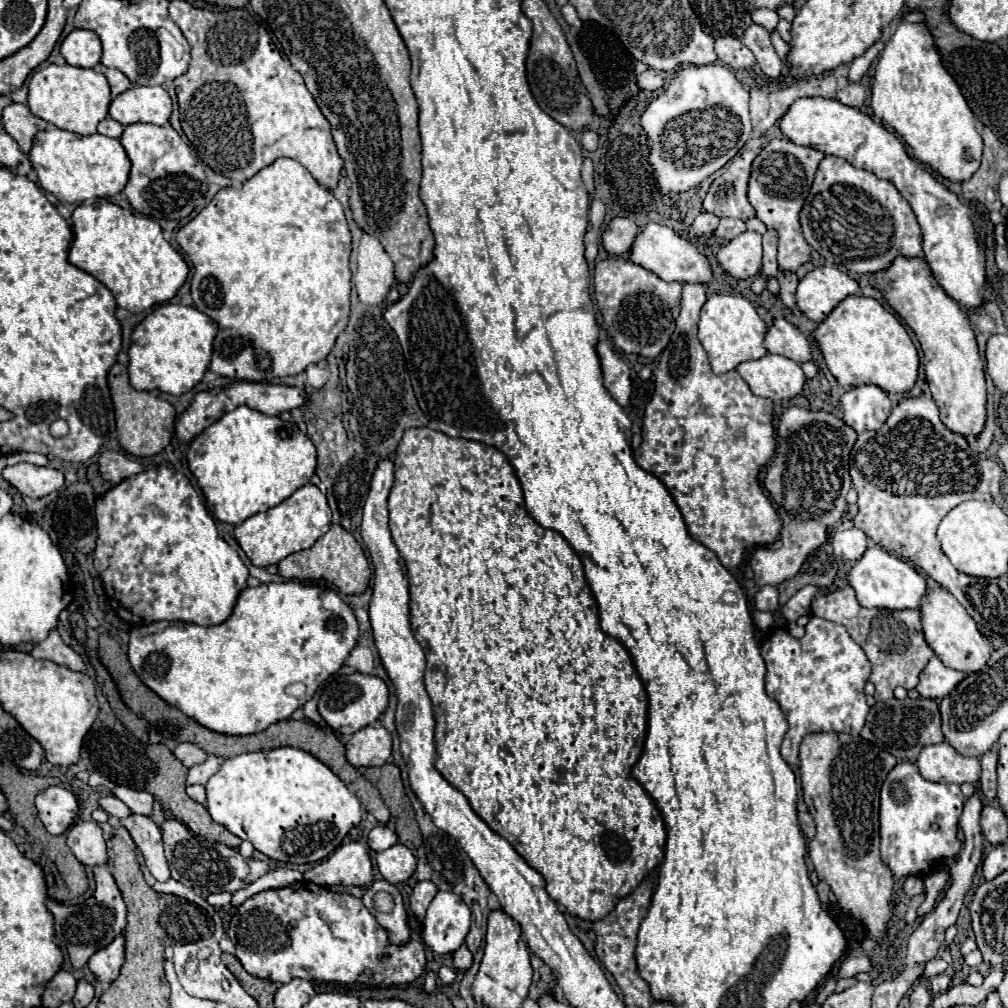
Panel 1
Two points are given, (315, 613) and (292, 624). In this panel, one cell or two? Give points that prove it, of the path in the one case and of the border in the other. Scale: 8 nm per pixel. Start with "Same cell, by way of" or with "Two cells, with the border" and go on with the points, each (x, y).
Same cell, by way of (308, 607)

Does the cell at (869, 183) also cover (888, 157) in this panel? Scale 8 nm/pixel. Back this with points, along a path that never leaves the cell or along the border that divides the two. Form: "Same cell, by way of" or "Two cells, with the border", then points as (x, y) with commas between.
Two cells, with the border (825, 155), (841, 157), (854, 165), (854, 167), (867, 169), (880, 179), (891, 181), (892, 185), (902, 194), (902, 197), (908, 201), (915, 214)

